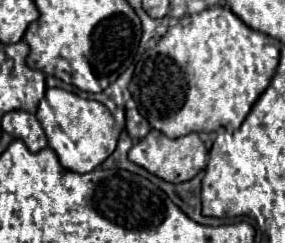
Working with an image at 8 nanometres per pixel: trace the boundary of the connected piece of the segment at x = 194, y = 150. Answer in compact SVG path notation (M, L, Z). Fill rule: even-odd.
M151 129L147 133L147 137L143 137L141 141L137 141L131 151L129 151L129 159L141 167L145 167L149 173L169 181L169 183L183 183L193 179L199 171L205 169L207 165L207 149L203 145L203 141L199 139L197 133L189 133L185 137L179 139L169 139L167 135L163 135L161 131Z

